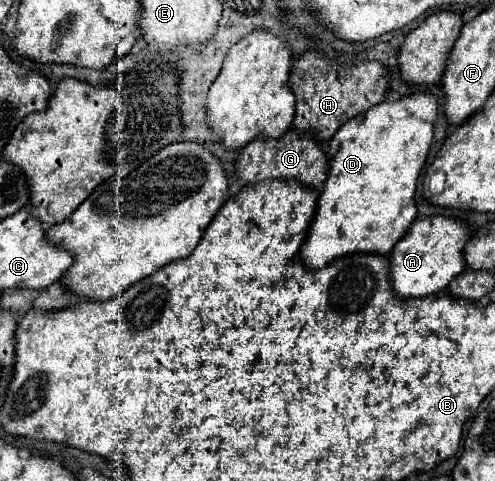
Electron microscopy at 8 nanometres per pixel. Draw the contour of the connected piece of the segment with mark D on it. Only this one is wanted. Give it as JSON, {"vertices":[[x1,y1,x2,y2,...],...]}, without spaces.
{"vertices":[[416,92,392,102,382,102,340,126,334,138,326,144,328,178,318,196,314,220,308,230,306,242,300,248,300,260,304,262,304,266,308,266,310,270,318,270,346,254,356,252,380,256,390,254,392,246,406,234,406,230,416,218,414,190,418,174,430,150,436,108,438,108,436,96]]}

